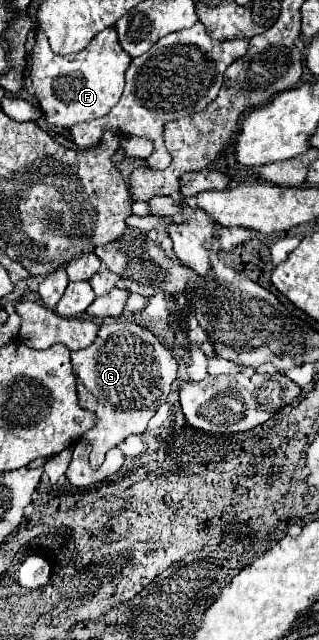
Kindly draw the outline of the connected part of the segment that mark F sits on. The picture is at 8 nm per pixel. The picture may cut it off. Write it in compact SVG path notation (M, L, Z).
M113 26L105 28L87 50L67 56L55 54L47 36L39 28L33 28L27 38L27 68L23 78L27 92L39 100L47 122L57 128L71 128L79 122L91 122L105 116L119 102L129 64L131 56L121 48Z

